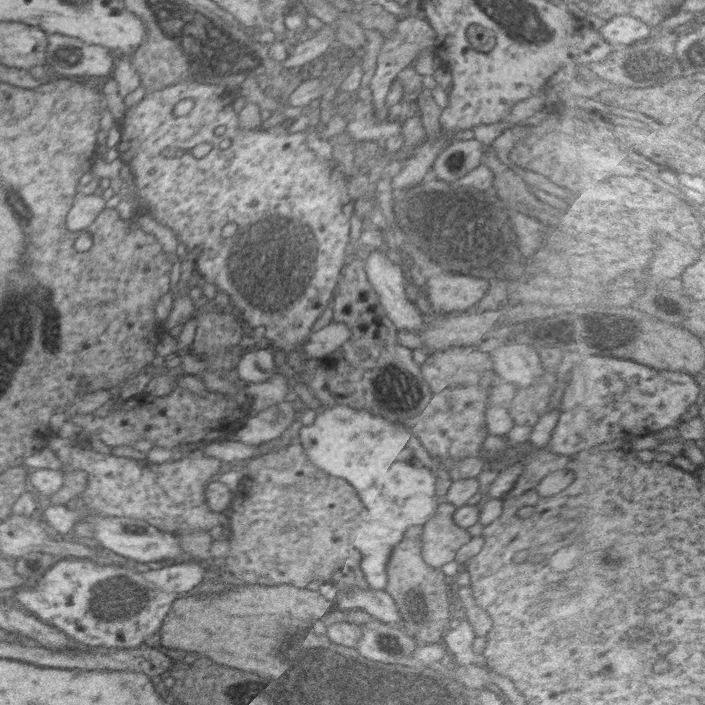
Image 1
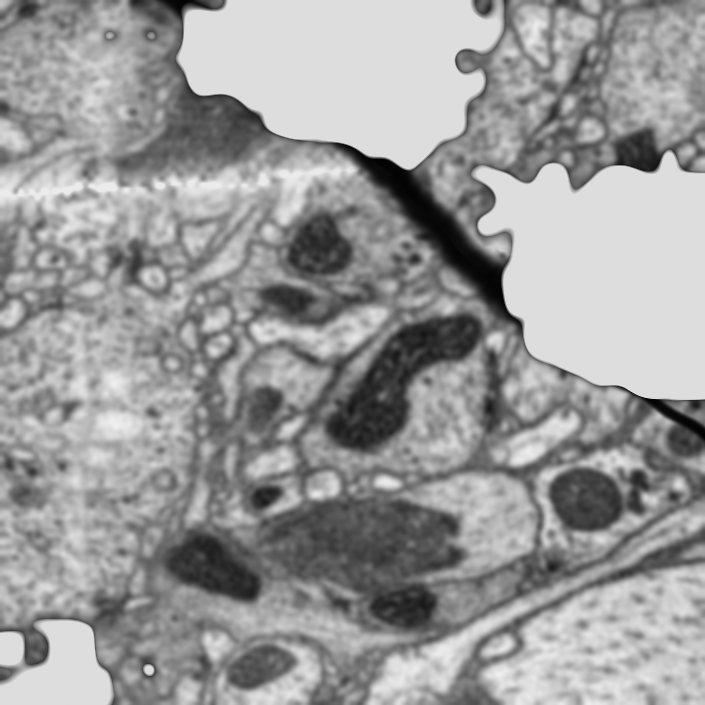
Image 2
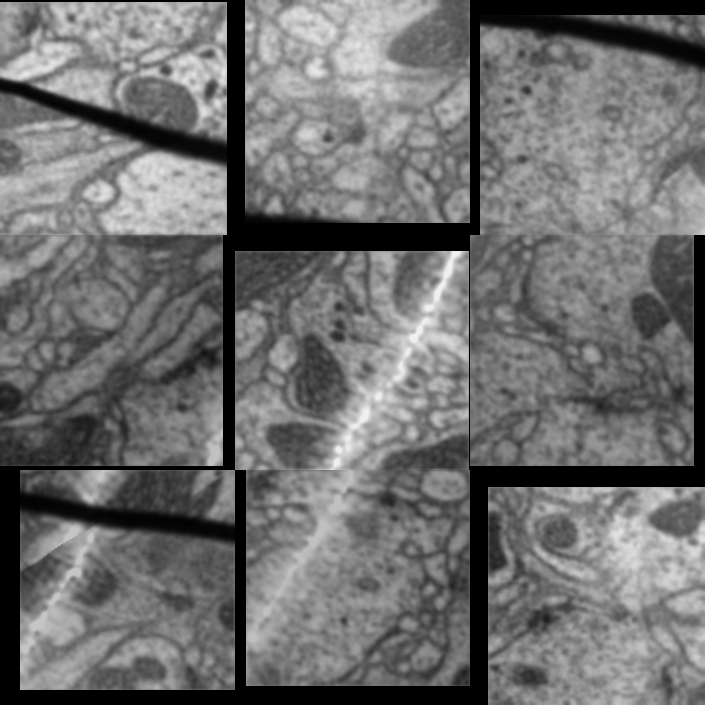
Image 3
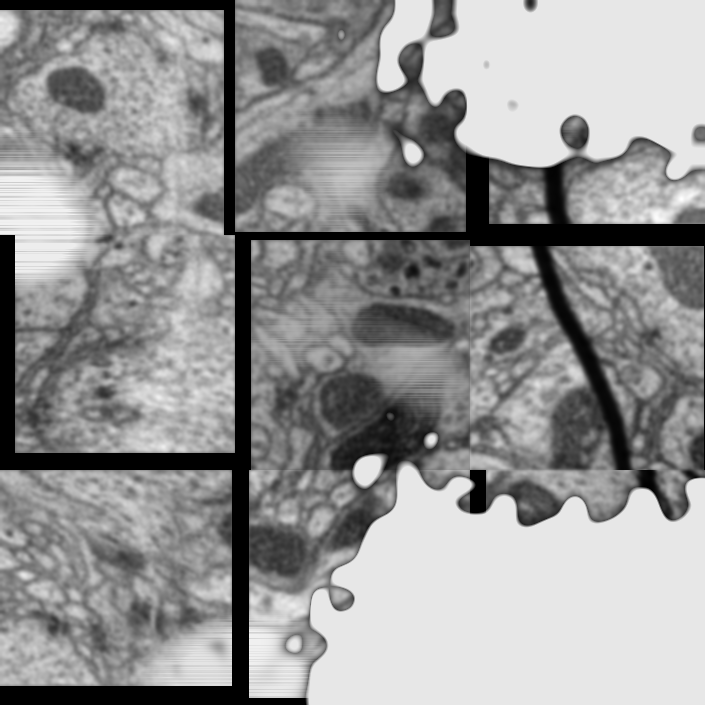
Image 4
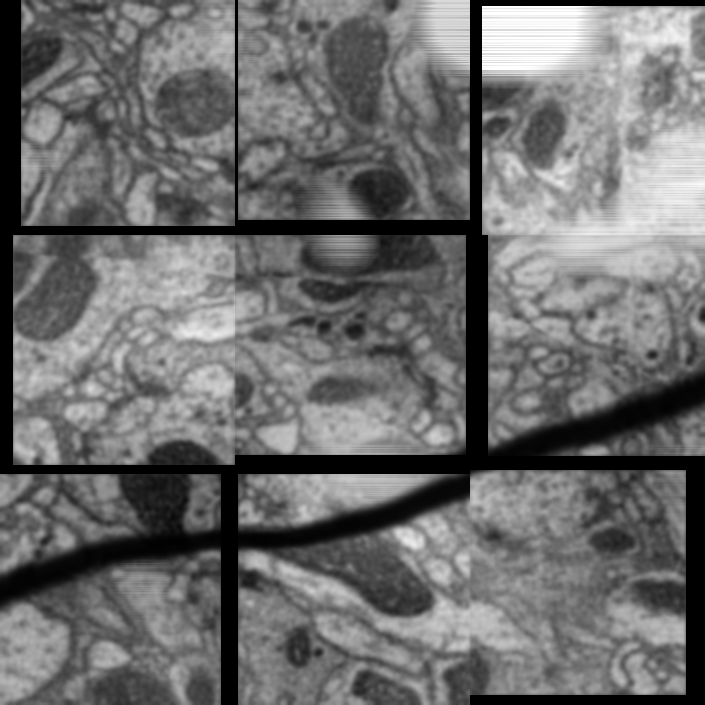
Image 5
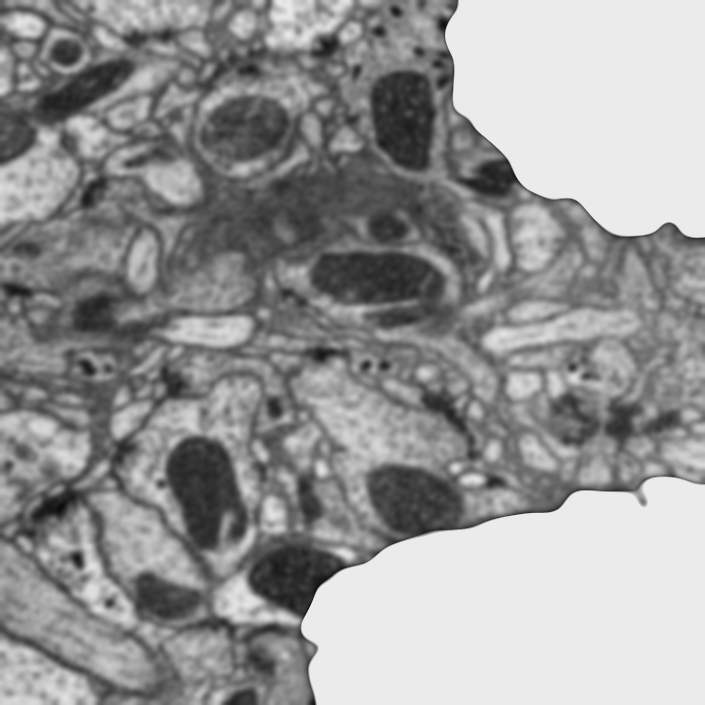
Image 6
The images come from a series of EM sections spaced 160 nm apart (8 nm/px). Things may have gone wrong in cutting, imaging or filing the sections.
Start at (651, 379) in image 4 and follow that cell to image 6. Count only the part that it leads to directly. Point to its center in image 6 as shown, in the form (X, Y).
(120, 424)

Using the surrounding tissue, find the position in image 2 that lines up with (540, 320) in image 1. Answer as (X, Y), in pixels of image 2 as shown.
(138, 163)

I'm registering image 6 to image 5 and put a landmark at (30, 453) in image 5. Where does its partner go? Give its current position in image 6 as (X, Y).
(60, 443)

